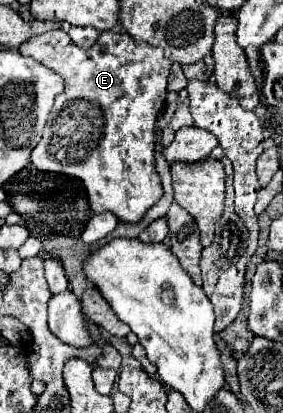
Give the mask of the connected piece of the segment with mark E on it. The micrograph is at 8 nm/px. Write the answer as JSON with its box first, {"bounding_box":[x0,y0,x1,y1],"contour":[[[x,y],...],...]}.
{"bounding_box":[19,31,171,223],"contour":[[[49,31],[31,37],[19,47],[21,55],[33,57],[45,67],[59,73],[65,81],[65,91],[55,99],[39,145],[31,153],[35,169],[63,173],[83,181],[89,205],[95,213],[113,213],[123,223],[139,223],[145,213],[163,197],[161,177],[155,169],[155,125],[165,107],[167,75],[171,61],[165,59],[159,47],[137,45],[127,33],[103,31],[97,43],[89,49],[77,47],[65,31]]]}

